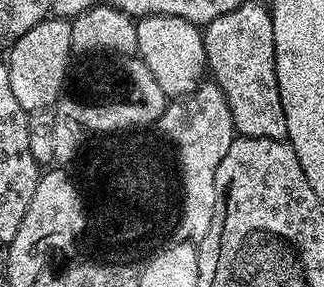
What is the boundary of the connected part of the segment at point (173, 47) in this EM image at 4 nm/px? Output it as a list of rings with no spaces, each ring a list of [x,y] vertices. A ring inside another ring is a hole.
[[[145,16],[136,21],[137,54],[153,72],[168,99],[192,94],[208,73],[203,31],[196,23],[181,20],[181,16]]]

